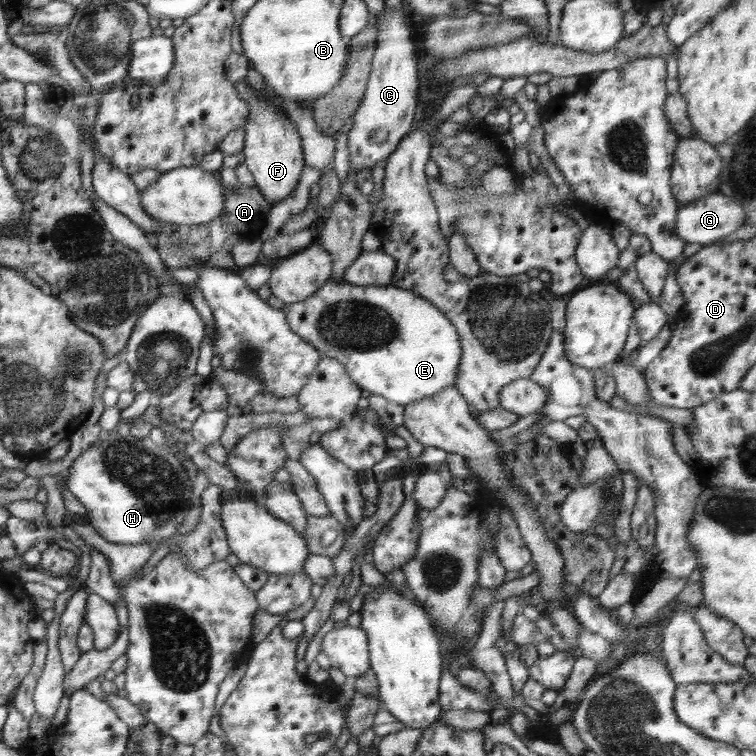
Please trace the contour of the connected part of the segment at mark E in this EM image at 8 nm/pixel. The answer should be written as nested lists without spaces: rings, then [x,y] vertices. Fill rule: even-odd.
[[[327,281],[312,296],[281,308],[290,328],[322,356],[338,359],[356,384],[401,405],[412,404],[454,386],[462,348],[456,327],[429,300],[394,286],[355,286]]]

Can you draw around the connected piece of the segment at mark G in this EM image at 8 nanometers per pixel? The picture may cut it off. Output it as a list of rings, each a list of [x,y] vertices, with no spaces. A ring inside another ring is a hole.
[[[722,193],[708,194],[698,198],[695,202],[684,207],[679,207],[676,214],[676,233],[687,243],[698,243],[706,247],[723,241],[728,235],[736,232],[745,225],[746,210],[738,202]]]

